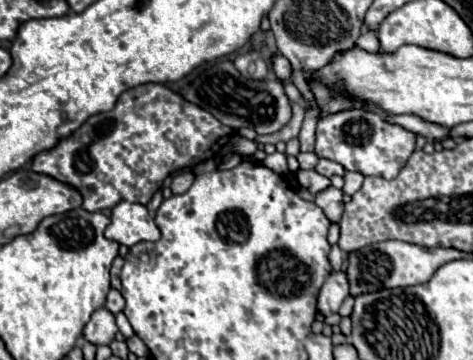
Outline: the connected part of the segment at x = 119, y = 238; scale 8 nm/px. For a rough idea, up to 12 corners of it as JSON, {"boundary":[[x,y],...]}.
{"boundary":[[144,205],[112,209],[104,237],[132,247],[158,241],[160,229]]}

